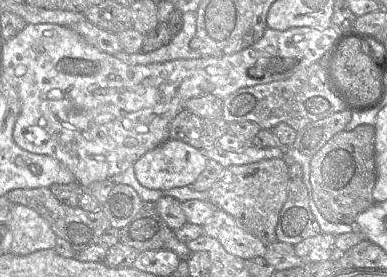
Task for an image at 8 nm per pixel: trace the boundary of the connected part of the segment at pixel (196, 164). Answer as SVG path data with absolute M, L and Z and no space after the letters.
M169 139L144 154L134 164L135 176L149 189L168 190L192 184L205 169L207 158L202 151L180 140Z

